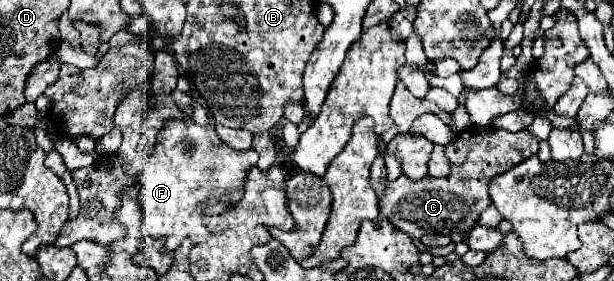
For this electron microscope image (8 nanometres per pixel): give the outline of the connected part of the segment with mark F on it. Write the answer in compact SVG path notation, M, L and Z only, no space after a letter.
M171 118L157 134L155 152L147 158L147 166L141 176L141 190L137 192L137 202L143 214L143 232L155 238L165 238L165 248L175 250L183 238L191 238L193 244L205 242L209 232L201 220L201 200L205 196L223 198L211 202L207 214L219 214L225 210L227 202L237 202L241 198L243 178L247 170L257 164L255 150L235 150L221 142L213 124L189 124L179 118Z

